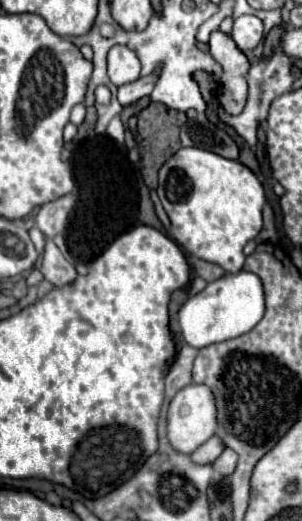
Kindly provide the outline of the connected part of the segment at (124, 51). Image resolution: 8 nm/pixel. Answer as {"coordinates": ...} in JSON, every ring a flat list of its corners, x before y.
{"coordinates":[[121,45,113,47,109,51,107,63,109,63,109,79,117,87,125,85,125,83,133,83,133,81,139,79,141,65,139,65,137,55,131,49,121,47]]}

